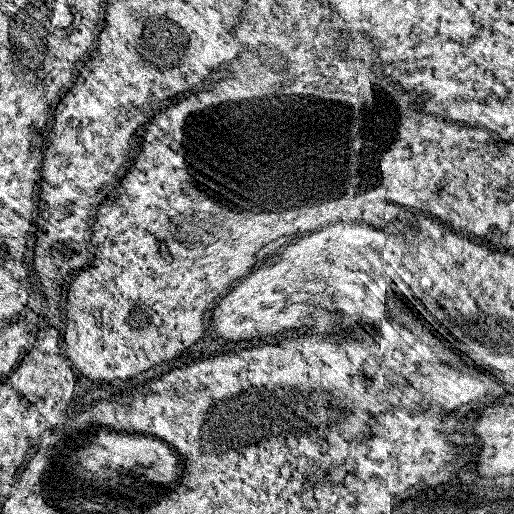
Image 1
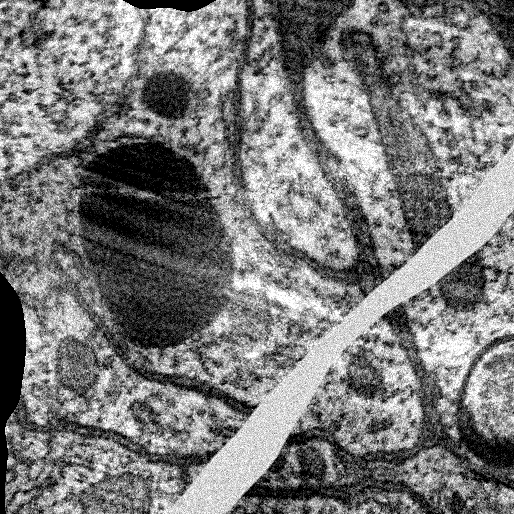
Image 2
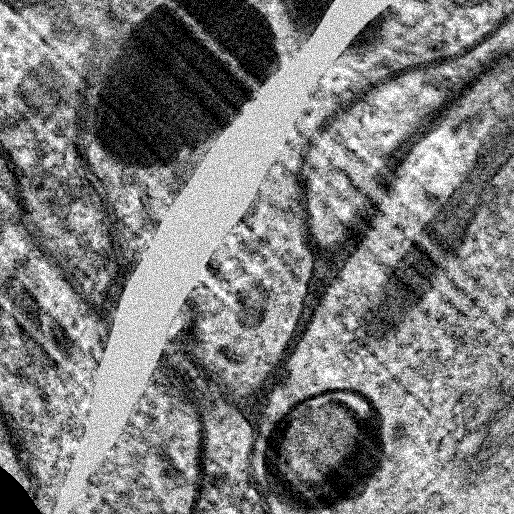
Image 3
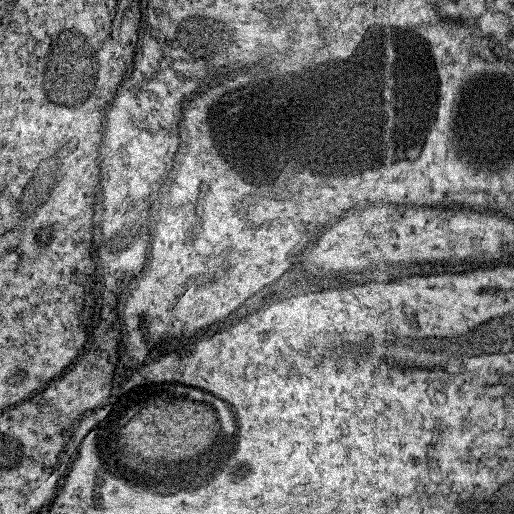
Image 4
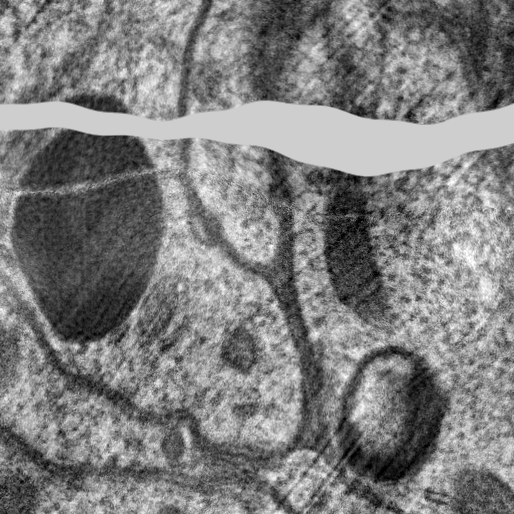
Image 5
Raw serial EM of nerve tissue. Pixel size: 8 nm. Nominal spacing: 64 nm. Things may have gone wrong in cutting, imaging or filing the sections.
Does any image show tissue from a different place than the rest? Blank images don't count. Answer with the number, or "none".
none

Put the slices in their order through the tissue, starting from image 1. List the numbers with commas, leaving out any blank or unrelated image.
1, 5, 2, 3, 4

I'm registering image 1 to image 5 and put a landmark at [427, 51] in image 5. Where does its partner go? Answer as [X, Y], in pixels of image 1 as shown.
[443, 450]

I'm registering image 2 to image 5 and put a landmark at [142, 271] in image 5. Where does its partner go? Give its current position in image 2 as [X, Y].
[217, 287]

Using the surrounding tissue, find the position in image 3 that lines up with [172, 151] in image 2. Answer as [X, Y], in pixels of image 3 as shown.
[273, 37]

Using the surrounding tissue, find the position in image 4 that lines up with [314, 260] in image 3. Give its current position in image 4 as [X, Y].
[284, 273]

